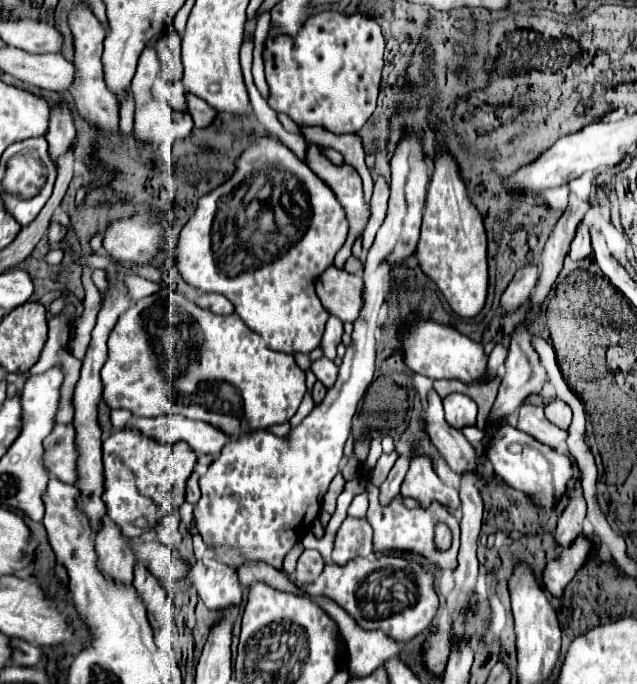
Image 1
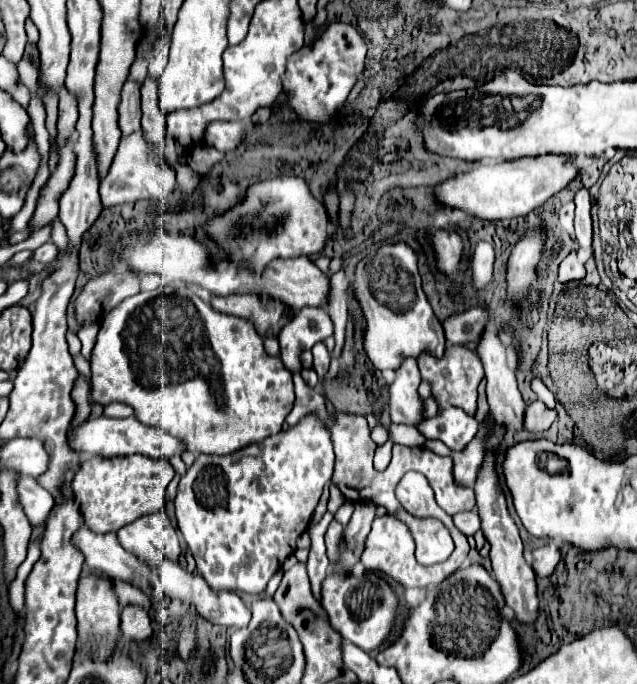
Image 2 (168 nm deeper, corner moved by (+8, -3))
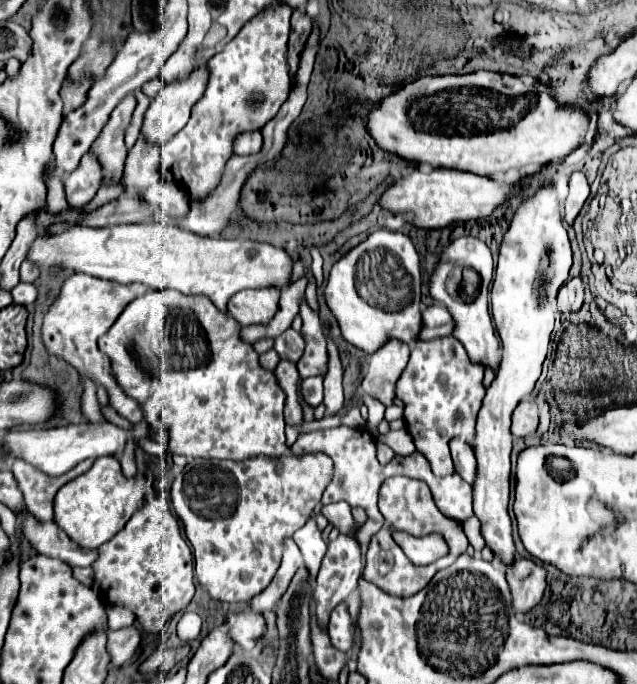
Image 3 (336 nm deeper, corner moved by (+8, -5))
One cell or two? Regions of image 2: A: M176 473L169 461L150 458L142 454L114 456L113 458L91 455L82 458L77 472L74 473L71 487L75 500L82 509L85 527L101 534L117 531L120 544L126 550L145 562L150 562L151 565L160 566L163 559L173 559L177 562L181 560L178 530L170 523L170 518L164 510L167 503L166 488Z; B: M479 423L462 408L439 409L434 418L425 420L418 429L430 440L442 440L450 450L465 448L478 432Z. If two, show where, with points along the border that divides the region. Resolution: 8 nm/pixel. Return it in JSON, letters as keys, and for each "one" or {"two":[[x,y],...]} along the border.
{"A":{"two":[[163,510],[142,515],[117,531]]},"B":"one"}

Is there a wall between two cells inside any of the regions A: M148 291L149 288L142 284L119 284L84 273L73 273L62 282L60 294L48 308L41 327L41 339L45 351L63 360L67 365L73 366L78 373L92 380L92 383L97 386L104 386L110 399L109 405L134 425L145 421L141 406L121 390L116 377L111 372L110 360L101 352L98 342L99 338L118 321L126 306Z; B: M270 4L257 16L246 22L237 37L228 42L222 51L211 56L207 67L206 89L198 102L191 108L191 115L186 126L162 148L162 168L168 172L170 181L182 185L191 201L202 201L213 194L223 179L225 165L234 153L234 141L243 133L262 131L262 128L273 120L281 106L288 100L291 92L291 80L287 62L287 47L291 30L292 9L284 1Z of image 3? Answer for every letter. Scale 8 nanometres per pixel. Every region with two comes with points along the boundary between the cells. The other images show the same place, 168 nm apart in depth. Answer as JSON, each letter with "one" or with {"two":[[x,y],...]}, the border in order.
{"A":"one","B":"one"}

